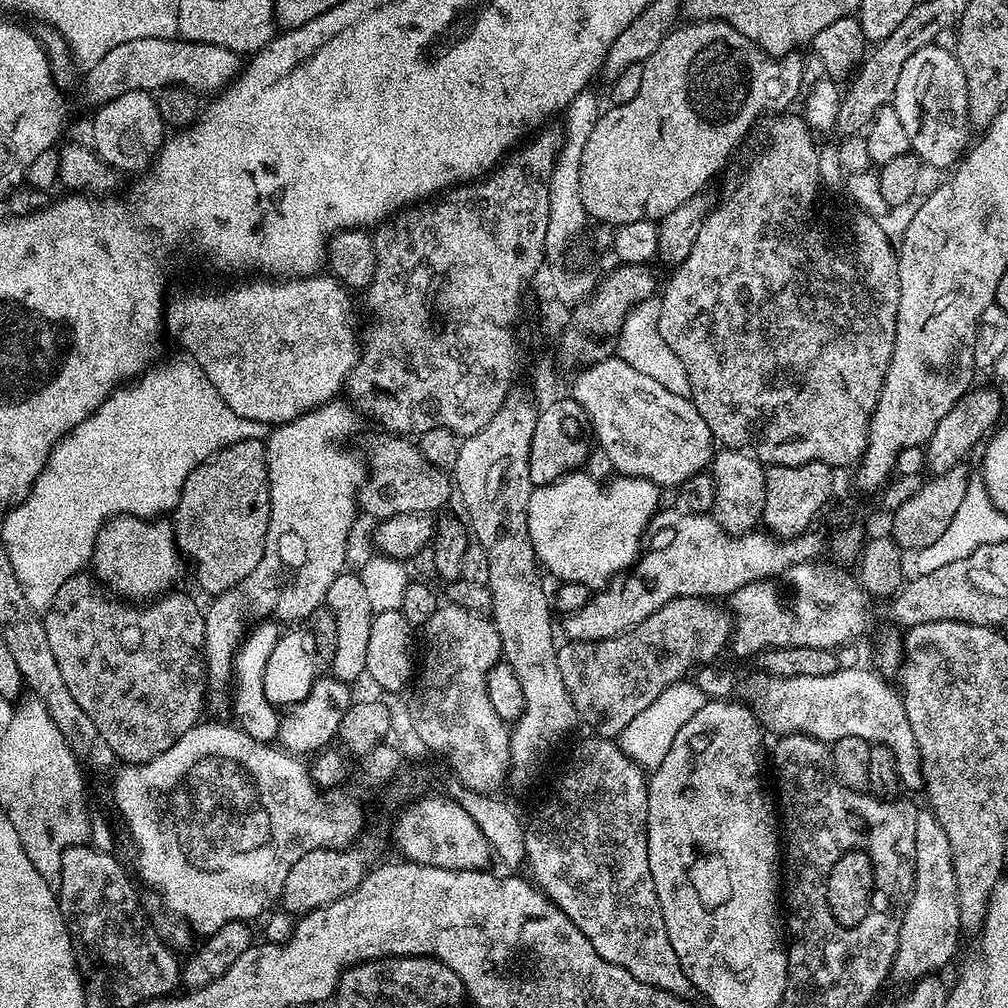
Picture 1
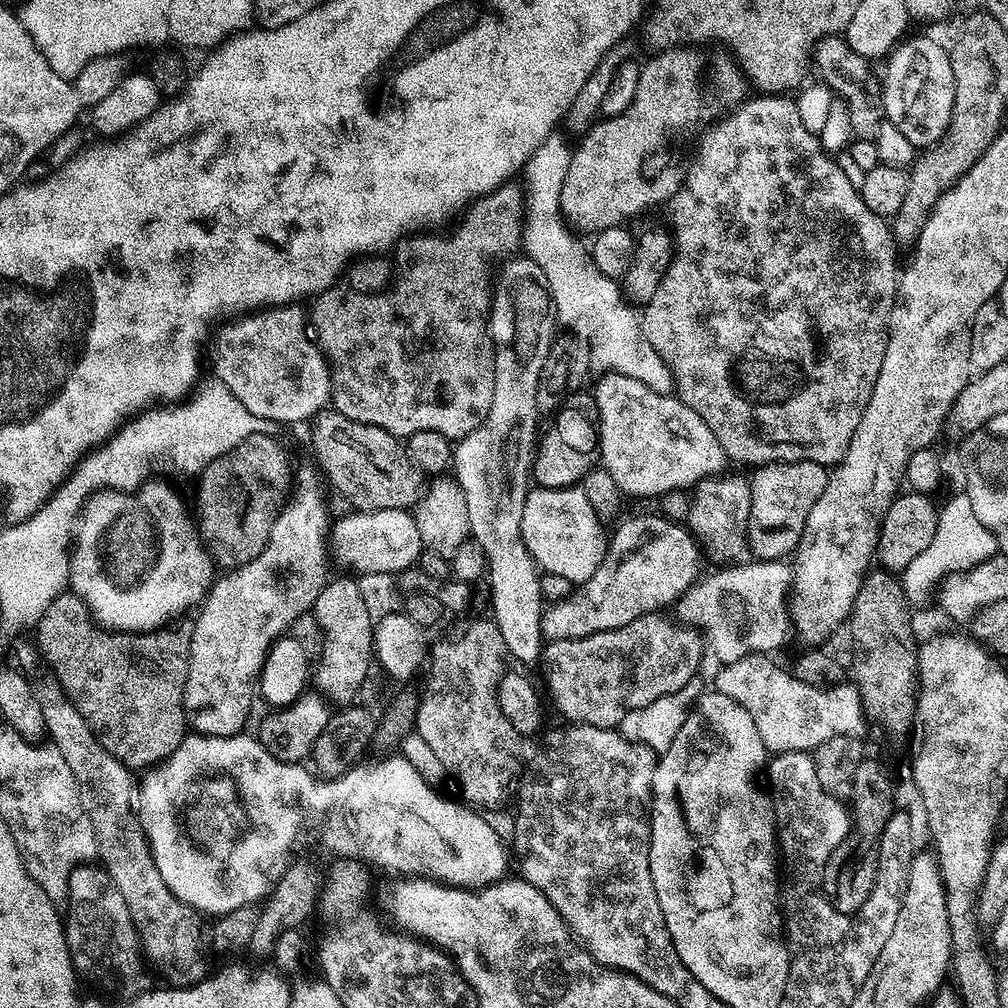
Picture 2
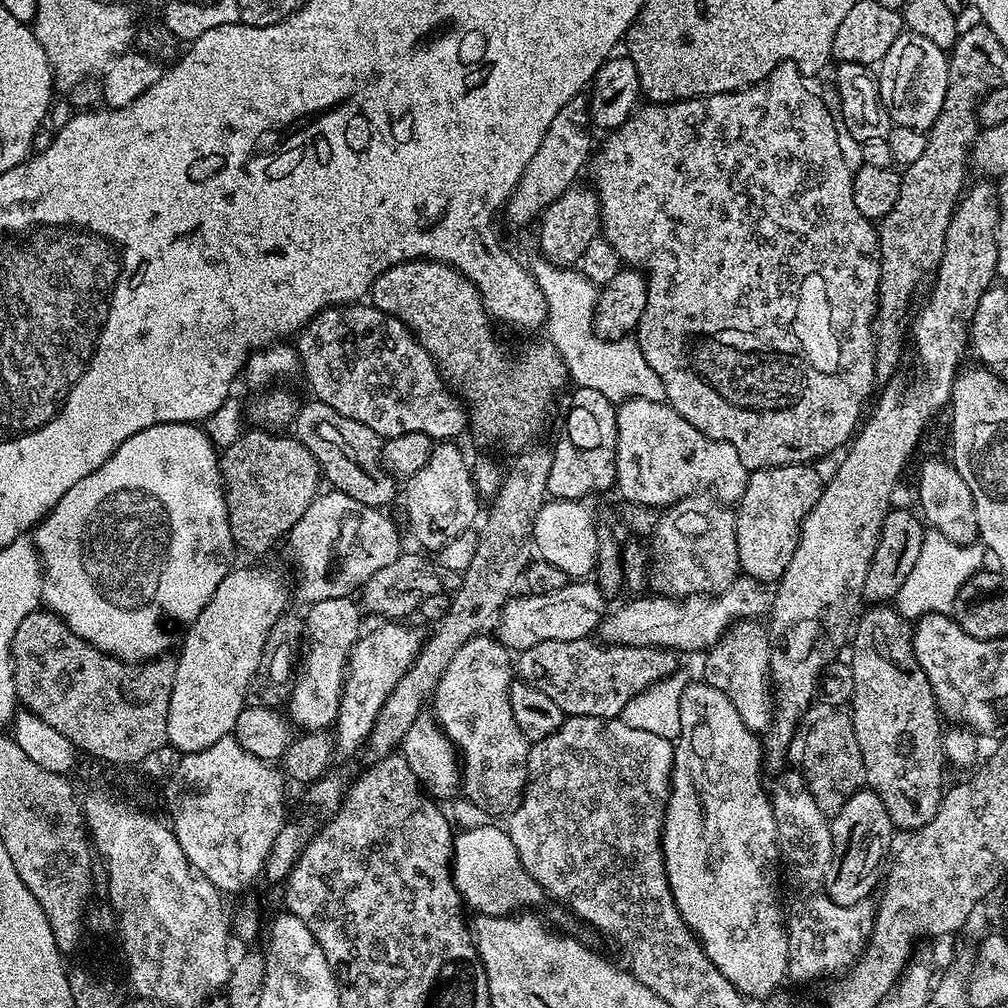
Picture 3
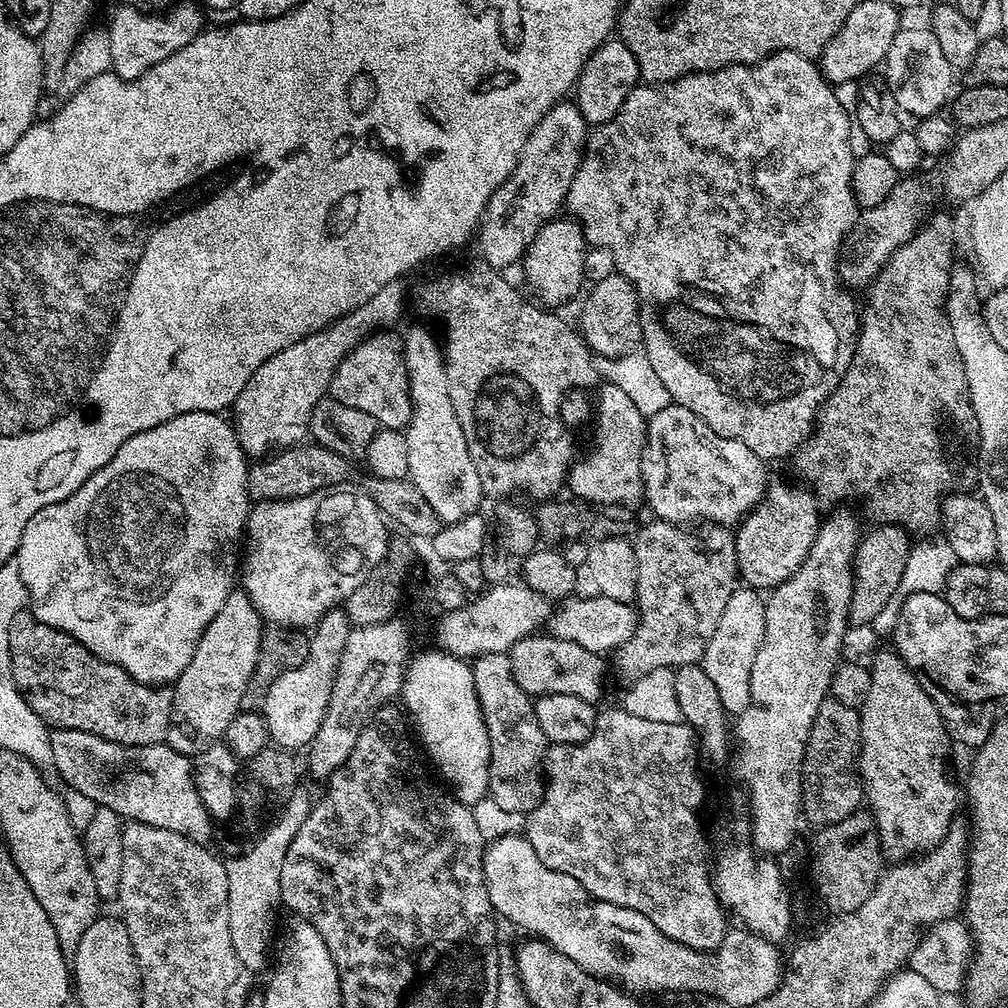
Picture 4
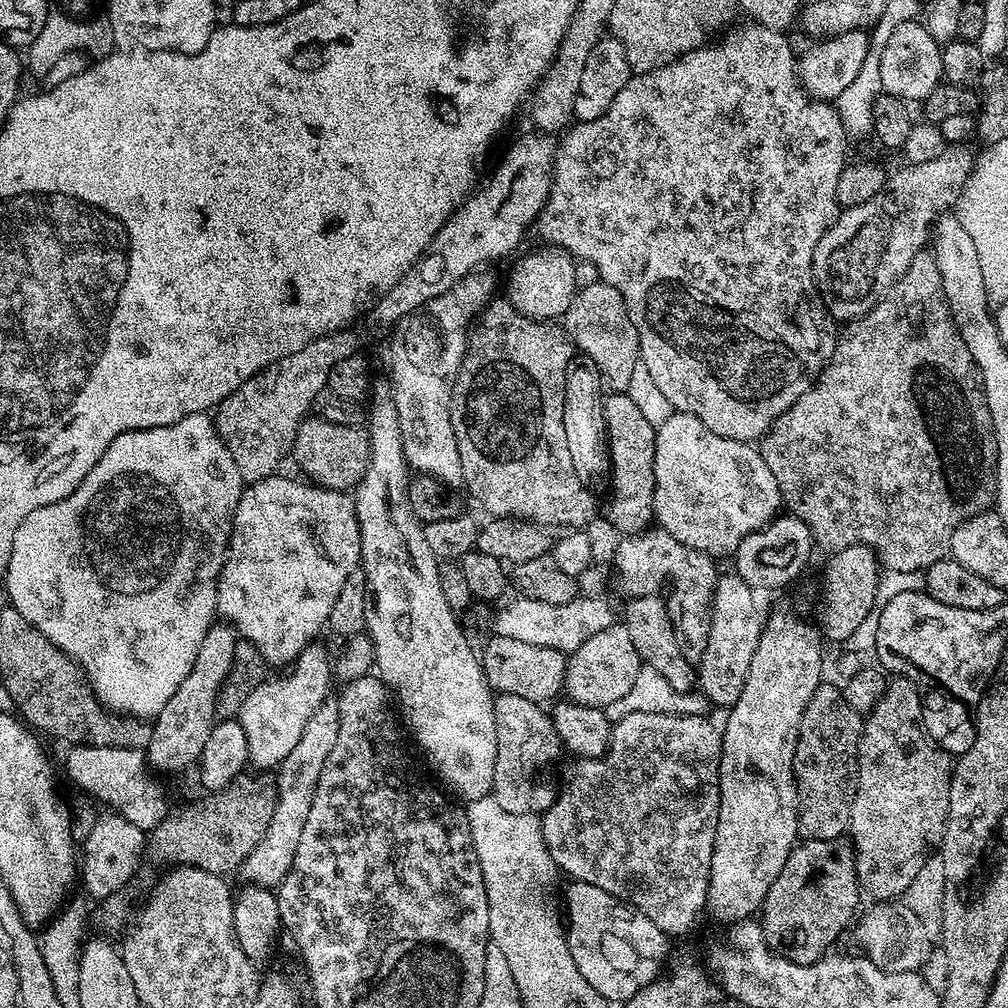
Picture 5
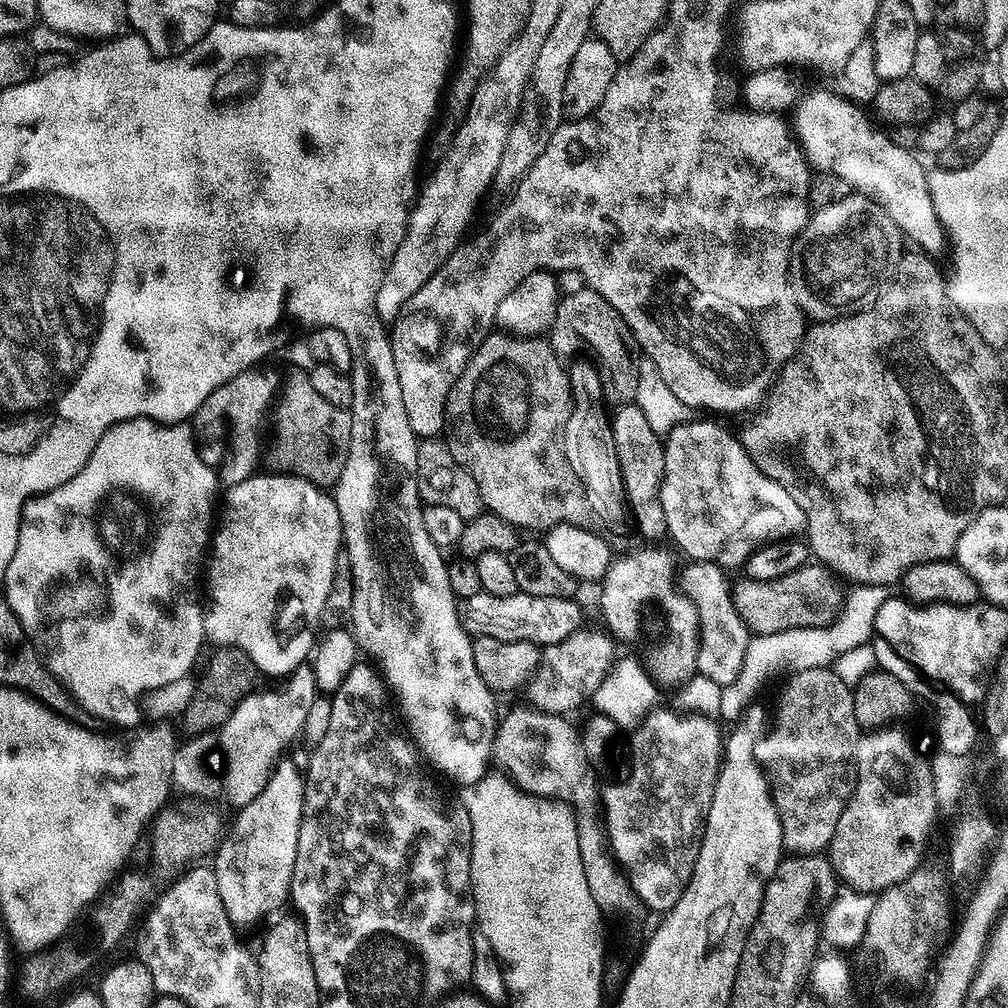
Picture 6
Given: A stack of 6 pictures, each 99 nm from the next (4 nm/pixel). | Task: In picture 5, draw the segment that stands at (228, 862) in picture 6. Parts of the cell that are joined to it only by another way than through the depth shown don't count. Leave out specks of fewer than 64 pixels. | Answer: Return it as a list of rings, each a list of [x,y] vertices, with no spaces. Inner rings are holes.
[[[329,698],[319,704],[306,722],[306,730],[302,738],[298,738],[298,746],[290,750],[290,754],[280,763],[278,775],[274,783],[278,793],[276,809],[272,821],[266,826],[262,838],[254,850],[240,863],[239,875],[244,875],[249,885],[279,886],[286,879],[288,872],[293,870],[295,852],[302,837],[302,828],[306,825],[307,815],[318,786],[318,778],[322,774],[322,766],[326,758],[330,758],[330,750],[334,750],[334,742],[338,740],[340,725],[340,706],[335,699]]]

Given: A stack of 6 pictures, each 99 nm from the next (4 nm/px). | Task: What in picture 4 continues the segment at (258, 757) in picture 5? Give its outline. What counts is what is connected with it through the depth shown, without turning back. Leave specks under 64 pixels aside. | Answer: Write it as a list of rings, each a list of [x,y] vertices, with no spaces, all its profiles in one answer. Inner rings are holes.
[[[343,607],[331,608],[311,629],[309,640],[309,656],[302,666],[294,670],[286,670],[275,678],[263,696],[262,719],[271,743],[277,748],[300,750],[311,745],[314,734],[326,714],[326,706],[330,702],[332,683],[336,677],[336,667],[342,654],[342,646],[346,646],[346,638],[350,631],[350,623]]]

